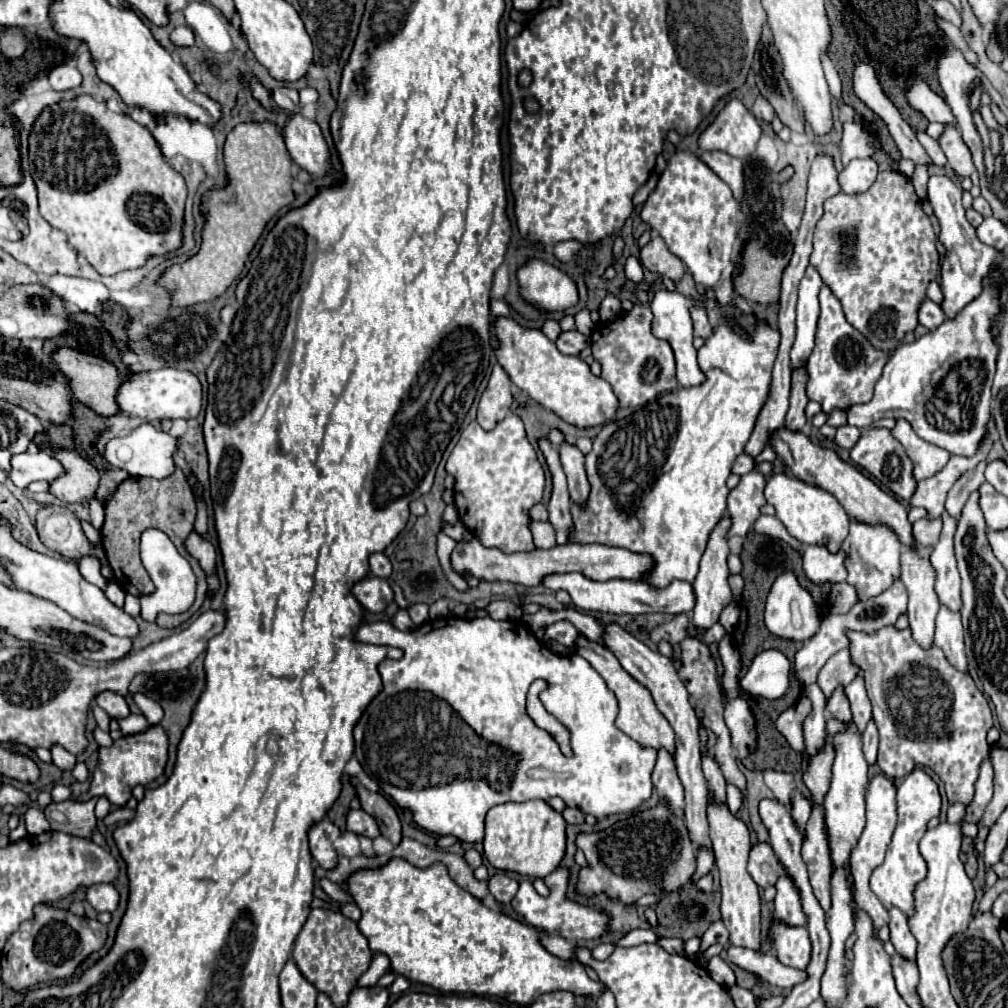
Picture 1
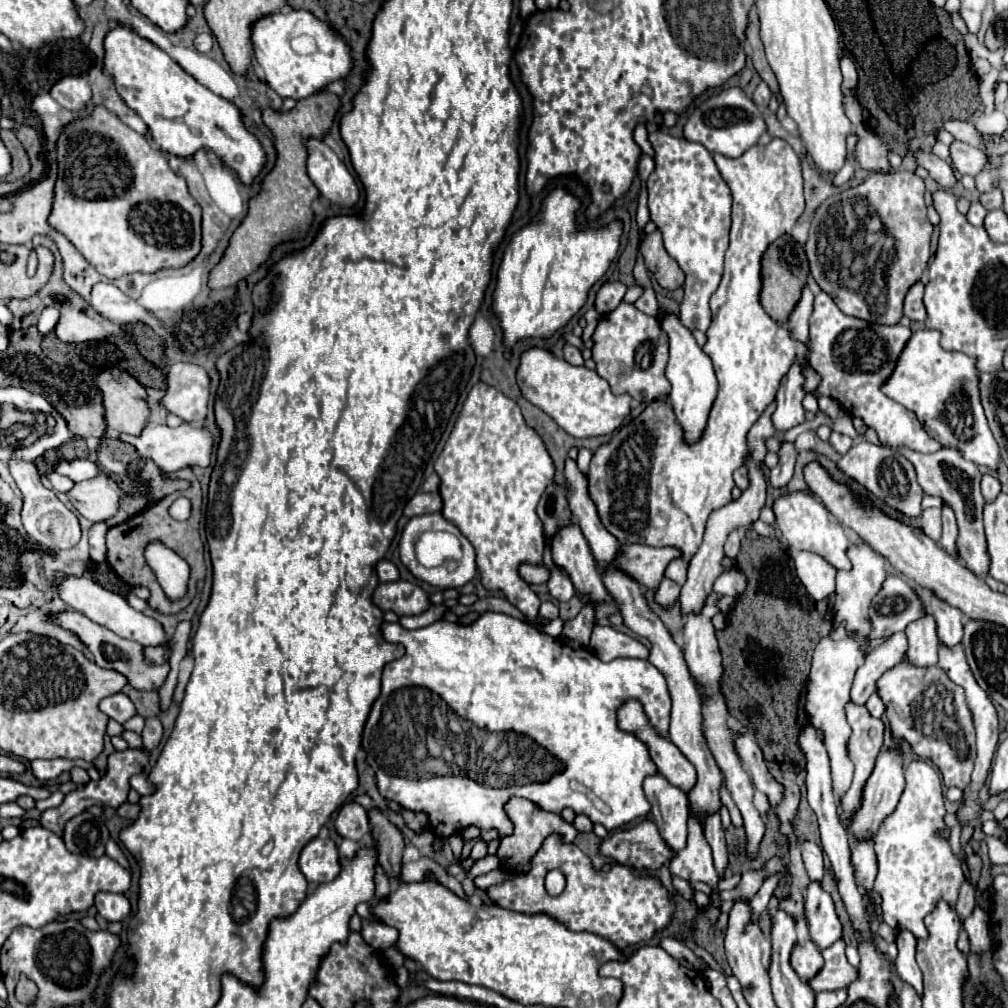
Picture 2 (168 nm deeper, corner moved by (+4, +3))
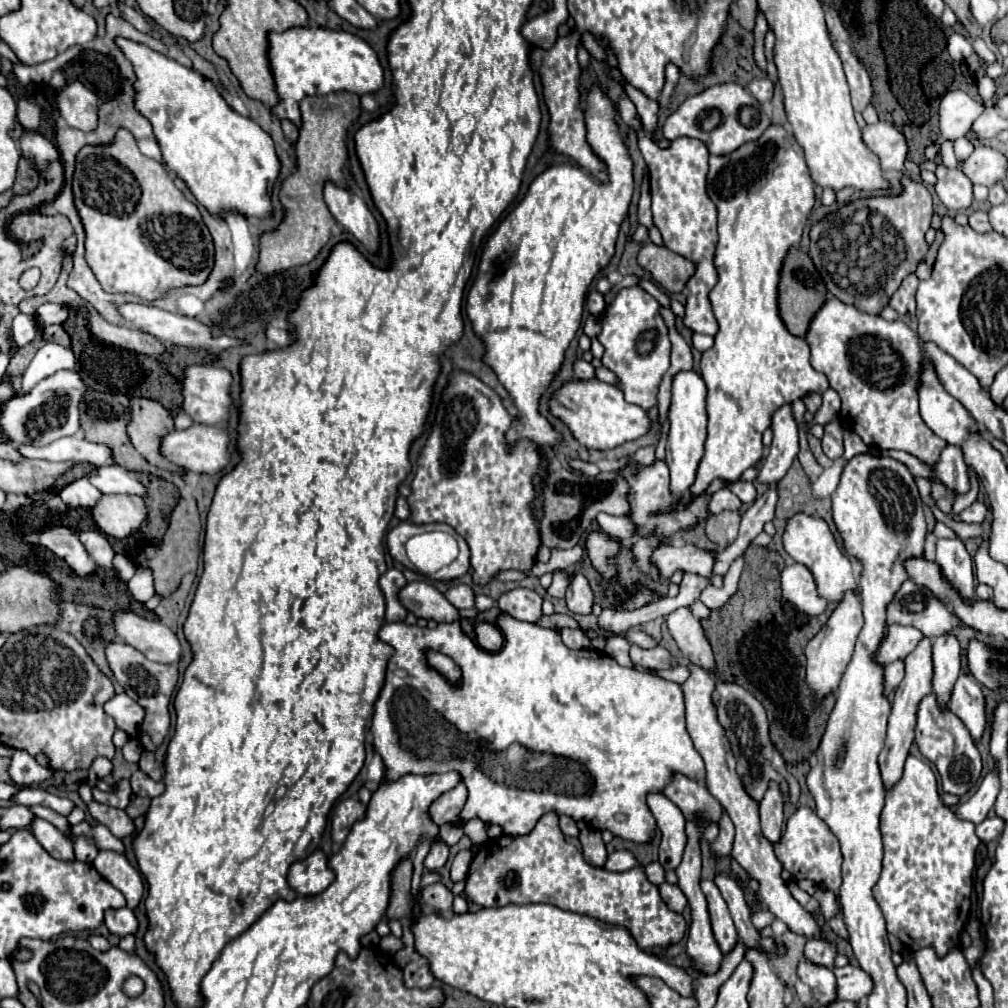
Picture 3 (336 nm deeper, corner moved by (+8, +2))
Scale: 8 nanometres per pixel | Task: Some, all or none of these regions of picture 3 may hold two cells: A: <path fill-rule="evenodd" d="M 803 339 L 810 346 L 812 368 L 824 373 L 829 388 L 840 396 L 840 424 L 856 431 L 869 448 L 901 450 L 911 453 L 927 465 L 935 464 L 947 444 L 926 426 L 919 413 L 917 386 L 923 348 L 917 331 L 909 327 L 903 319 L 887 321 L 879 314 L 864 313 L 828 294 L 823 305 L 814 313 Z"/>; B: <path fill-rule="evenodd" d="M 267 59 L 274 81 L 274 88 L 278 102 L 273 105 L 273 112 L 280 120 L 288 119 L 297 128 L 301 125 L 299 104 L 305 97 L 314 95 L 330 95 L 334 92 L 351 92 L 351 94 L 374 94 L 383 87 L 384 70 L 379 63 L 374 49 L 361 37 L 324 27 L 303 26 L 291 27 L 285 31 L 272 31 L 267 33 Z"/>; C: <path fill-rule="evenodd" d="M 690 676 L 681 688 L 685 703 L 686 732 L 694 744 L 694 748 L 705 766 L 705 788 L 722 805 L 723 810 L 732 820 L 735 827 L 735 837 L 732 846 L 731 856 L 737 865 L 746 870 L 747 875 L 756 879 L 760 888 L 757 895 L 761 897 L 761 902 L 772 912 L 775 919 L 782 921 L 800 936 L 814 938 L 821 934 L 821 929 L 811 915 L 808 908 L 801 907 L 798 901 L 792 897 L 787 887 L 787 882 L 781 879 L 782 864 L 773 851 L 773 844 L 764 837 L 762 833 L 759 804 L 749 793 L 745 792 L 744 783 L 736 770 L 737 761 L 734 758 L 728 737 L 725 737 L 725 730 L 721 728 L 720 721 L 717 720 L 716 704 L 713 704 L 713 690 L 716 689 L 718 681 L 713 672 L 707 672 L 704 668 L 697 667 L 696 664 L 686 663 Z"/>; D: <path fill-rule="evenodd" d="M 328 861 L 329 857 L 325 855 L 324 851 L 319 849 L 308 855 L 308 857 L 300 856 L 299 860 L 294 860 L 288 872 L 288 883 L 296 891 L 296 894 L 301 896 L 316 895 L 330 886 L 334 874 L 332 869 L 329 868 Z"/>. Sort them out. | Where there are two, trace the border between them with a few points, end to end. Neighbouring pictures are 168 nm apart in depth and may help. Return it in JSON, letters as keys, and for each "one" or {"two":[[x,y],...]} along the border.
{"A":"one","B":"one","C":"one","D":"one"}

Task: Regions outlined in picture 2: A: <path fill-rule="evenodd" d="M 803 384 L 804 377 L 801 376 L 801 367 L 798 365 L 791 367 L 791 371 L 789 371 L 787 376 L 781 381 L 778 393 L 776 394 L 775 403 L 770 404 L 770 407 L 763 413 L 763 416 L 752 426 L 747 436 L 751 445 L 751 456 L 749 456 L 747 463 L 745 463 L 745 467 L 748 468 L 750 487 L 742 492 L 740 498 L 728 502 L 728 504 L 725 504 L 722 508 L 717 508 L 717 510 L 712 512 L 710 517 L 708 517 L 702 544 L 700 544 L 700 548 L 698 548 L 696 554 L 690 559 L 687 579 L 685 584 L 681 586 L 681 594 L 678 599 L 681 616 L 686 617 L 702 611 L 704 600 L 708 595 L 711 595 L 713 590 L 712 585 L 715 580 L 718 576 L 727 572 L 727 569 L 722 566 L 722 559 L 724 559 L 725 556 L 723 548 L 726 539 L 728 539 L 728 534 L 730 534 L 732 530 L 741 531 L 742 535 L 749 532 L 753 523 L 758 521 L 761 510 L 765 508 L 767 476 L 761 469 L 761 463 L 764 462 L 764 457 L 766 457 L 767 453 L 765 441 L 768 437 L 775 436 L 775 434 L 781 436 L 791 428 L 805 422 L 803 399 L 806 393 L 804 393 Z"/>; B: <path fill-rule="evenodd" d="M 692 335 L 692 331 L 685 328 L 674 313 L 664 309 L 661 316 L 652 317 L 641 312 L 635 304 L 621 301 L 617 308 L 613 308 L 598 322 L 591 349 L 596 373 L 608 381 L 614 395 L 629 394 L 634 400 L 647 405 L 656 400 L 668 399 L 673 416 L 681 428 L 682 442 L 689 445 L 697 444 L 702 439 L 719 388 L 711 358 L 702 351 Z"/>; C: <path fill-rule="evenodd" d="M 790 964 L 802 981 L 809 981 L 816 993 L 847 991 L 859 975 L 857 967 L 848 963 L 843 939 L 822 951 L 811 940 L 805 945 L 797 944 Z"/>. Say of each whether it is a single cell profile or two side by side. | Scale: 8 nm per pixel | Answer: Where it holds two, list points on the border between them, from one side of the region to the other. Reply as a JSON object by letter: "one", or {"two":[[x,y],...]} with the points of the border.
{"A":{"two":[[774,404],[770,421],[776,433]]},"B":{"two":[[657,317],[659,326],[668,338],[668,358],[664,371],[670,385],[668,398]]},"C":{"two":[[821,951],[820,953],[824,959],[823,966],[808,980]]}}

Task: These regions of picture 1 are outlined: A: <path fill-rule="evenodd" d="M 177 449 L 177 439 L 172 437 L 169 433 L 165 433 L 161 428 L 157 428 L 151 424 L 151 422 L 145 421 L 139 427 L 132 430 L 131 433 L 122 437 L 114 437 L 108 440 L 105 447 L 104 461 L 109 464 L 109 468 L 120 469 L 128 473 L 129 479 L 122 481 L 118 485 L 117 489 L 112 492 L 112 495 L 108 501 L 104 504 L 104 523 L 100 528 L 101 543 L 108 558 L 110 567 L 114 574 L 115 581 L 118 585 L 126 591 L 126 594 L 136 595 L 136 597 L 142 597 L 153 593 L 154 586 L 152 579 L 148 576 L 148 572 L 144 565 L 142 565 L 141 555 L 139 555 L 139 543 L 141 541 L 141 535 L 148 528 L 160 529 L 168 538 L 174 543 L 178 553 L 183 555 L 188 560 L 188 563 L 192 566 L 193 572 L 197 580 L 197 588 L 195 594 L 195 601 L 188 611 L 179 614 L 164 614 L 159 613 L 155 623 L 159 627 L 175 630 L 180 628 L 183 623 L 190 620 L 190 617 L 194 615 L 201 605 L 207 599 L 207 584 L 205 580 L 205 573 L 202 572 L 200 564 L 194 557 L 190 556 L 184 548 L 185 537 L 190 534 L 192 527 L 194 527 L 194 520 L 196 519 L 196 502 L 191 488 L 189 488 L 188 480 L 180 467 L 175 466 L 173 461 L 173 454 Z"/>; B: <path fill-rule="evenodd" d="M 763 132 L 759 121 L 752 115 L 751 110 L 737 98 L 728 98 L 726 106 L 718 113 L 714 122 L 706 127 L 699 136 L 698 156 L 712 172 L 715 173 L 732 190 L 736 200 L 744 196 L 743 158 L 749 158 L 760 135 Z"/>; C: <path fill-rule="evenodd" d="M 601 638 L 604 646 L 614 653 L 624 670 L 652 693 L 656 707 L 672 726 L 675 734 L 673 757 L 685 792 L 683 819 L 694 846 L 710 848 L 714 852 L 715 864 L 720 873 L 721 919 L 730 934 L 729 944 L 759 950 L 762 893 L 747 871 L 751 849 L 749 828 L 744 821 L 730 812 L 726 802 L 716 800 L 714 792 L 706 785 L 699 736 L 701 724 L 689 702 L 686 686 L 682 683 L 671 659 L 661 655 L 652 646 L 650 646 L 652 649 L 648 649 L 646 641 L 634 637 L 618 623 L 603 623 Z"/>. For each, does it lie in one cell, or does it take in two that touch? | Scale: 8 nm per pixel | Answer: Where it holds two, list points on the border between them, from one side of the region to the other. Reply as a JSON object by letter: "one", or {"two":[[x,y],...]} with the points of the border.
{"A":{"two":[[175,466],[170,474],[161,479],[129,479]]},"B":{"two":[[699,152],[717,149],[741,159]]},"C":{"two":[[709,790],[706,794],[706,819],[710,848]]}}

